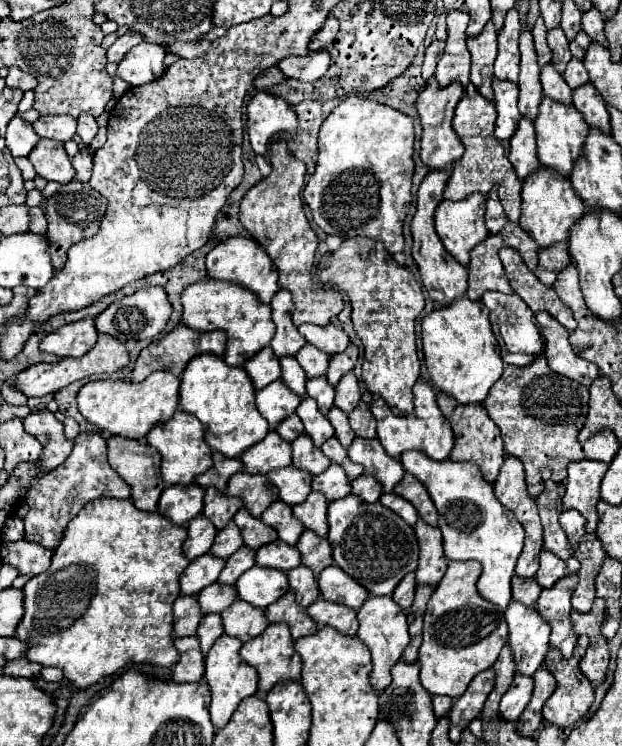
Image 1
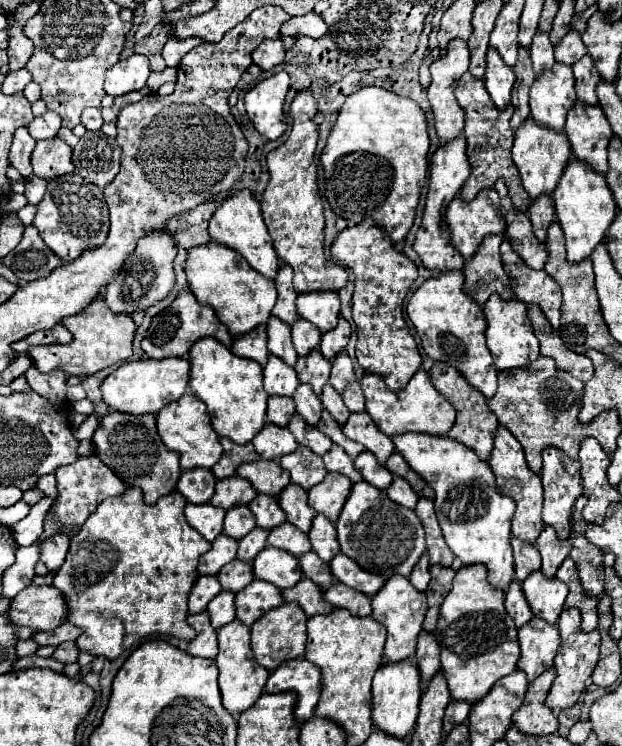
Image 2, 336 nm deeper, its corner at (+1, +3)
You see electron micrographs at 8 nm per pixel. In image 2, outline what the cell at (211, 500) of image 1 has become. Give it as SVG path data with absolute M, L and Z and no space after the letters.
M233 476L233 478L217 480L211 504L229 510L233 506L249 504L251 498L255 498L255 496L257 496L257 492L253 490L253 486L247 480L243 480L239 476Z

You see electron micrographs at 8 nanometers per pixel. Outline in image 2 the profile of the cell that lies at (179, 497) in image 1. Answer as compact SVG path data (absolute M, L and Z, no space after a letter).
M185 470L177 482L177 492L191 504L205 504L213 496L215 482L211 470Z

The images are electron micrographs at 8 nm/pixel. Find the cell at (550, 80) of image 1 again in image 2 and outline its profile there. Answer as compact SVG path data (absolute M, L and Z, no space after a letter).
M535 34L533 44L529 48L529 54L531 54L533 70L535 70L537 76L541 72L553 68L553 62L555 62L555 58L553 58L553 44L549 42L547 34Z

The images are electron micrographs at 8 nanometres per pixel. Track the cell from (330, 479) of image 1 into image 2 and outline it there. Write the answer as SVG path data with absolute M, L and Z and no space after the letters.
M335 446L323 456L323 462L325 462L325 470L327 472L337 472L337 474L343 474L347 476L351 482L359 482L363 480L361 474L357 474L357 470L353 468L353 460L345 454L345 450L341 446Z

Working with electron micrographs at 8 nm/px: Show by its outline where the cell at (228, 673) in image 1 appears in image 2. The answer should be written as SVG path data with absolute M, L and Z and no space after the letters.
M239 620L229 622L229 626L217 630L217 636L219 636L219 654L215 658L215 664L219 668L219 690L223 698L223 708L231 714L241 714L243 710L253 706L253 702L263 694L269 672L255 662L253 652L249 648L249 628L243 622Z

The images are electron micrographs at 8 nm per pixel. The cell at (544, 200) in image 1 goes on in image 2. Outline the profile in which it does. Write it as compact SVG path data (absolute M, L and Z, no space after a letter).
M529 118L517 132L513 142L513 162L521 174L523 188L527 190L529 198L535 200L539 196L551 196L557 188L557 182L563 176L565 166L569 164L571 150L565 134L549 134L549 130L541 130L541 126L533 126L533 120Z

